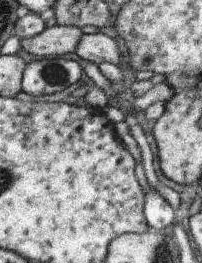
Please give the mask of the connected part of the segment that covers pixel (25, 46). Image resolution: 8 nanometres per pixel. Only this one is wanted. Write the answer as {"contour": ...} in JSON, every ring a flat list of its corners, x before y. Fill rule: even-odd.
{"contour":[[53,26,27,39,19,39,21,48,33,56,58,57,74,52,81,30,75,26]]}

